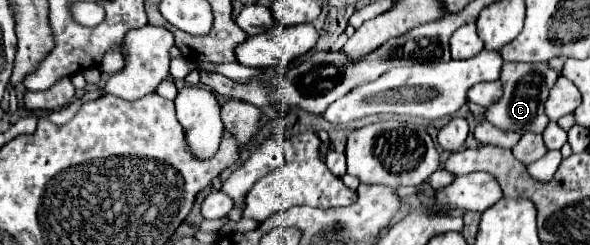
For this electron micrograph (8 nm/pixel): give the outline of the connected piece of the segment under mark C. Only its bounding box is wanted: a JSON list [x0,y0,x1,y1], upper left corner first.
[478,63,558,133]

